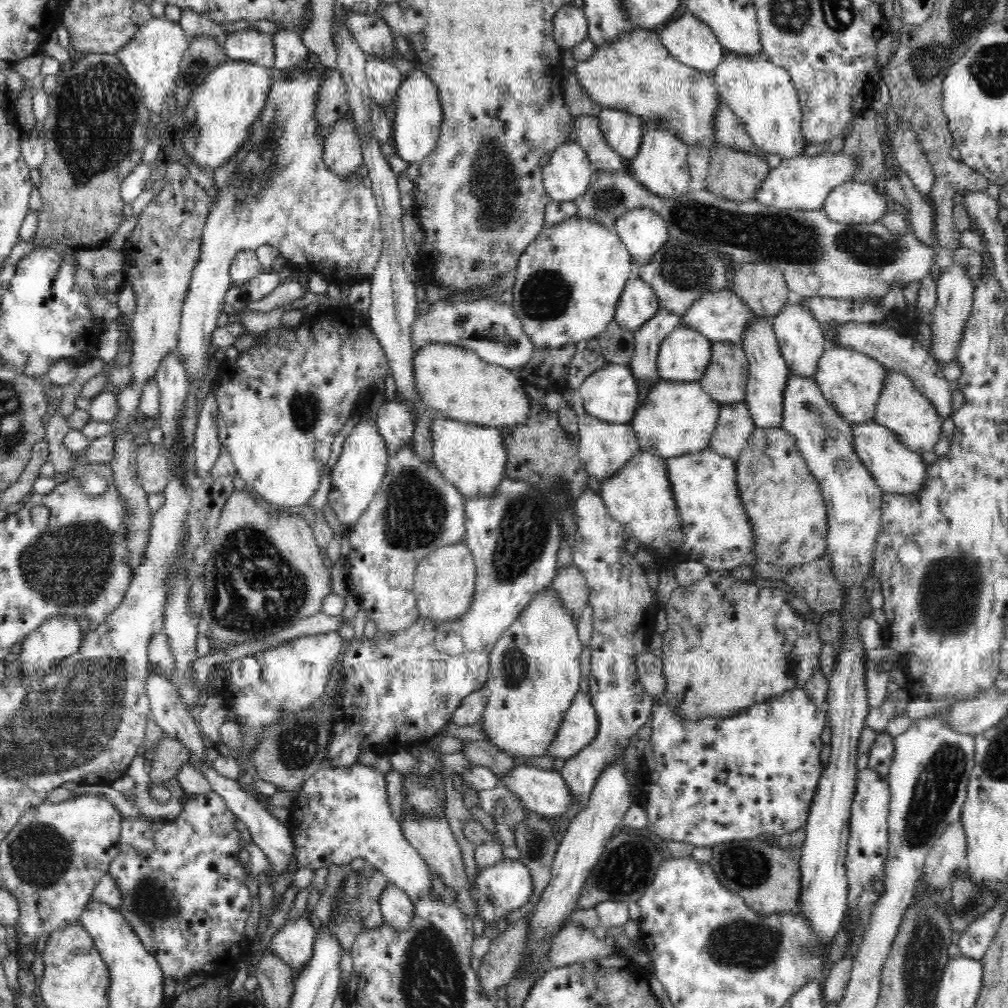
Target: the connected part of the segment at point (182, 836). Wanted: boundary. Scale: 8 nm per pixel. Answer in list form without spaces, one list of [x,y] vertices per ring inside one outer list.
[[[214,791],[206,794],[197,794],[188,796],[183,802],[181,813],[176,818],[169,821],[168,819],[145,817],[129,817],[125,815],[121,822],[120,831],[120,854],[112,860],[110,868],[108,868],[107,876],[116,883],[116,887],[122,893],[118,911],[122,914],[122,919],[126,923],[130,923],[130,928],[136,933],[136,936],[142,941],[144,948],[156,957],[160,963],[163,976],[165,978],[174,978],[176,982],[184,982],[185,980],[196,980],[208,972],[219,972],[220,966],[227,960],[234,960],[243,955],[243,951],[238,942],[244,937],[246,920],[250,914],[251,896],[250,888],[246,885],[246,870],[240,862],[238,862],[238,854],[240,852],[240,840],[244,836],[236,829],[236,815],[227,807],[226,801]]]

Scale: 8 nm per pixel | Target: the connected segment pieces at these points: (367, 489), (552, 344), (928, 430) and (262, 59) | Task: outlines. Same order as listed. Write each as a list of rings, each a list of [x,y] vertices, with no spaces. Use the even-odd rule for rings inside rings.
[[[364,409],[362,411],[360,422],[356,424],[352,433],[342,448],[341,455],[331,471],[331,488],[328,495],[328,507],[332,509],[332,512],[336,515],[336,518],[347,528],[350,528],[354,523],[363,516],[363,513],[368,509],[368,506],[373,500],[373,496],[380,490],[380,485],[384,480],[387,473],[389,456],[386,449],[386,443],[380,436],[380,432],[375,423],[371,419],[367,419],[364,413],[368,411]]]
[[[573,216],[572,218],[567,218],[558,224],[545,225],[540,234],[536,237],[536,240],[532,244],[528,245],[528,248],[523,252],[522,256],[519,256],[519,261],[517,262],[515,283],[509,293],[513,297],[511,302],[512,308],[514,309],[514,314],[516,318],[522,323],[522,330],[529,336],[532,344],[537,347],[550,347],[550,348],[560,348],[569,344],[576,344],[580,341],[594,338],[601,332],[607,329],[608,324],[614,321],[614,315],[616,310],[616,305],[618,300],[620,300],[620,295],[626,286],[626,283],[632,278],[631,268],[632,261],[630,260],[630,253],[626,250],[620,235],[616,232],[613,225],[600,225],[596,221],[592,221],[586,218],[580,218],[578,216]]]
[[[889,370],[884,385],[886,386],[882,387],[882,394],[876,402],[874,421],[892,430],[898,441],[910,450],[932,451],[940,439],[942,422],[944,421],[936,413],[934,405],[917,390],[906,376],[898,372]]]
[[[240,30],[227,35],[223,49],[230,60],[244,60],[272,68],[275,63],[274,36],[256,30]]]

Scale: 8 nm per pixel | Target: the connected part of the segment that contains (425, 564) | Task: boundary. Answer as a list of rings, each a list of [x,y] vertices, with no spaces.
[[[464,540],[447,544],[423,558],[414,574],[416,611],[421,617],[434,621],[452,621],[468,612],[476,582],[476,567],[473,554]]]

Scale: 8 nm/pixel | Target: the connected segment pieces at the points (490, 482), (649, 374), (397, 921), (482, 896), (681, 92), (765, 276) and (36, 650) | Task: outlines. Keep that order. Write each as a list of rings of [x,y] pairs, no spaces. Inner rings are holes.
[[[436,415],[430,423],[433,441],[433,463],[464,499],[490,496],[504,478],[507,451],[496,427],[478,426]]]
[[[659,308],[652,318],[633,331],[634,354],[628,367],[640,383],[643,392],[662,380],[656,367],[659,348],[664,338],[680,324],[681,318],[677,314]]]
[[[390,884],[379,900],[386,924],[396,931],[408,930],[414,918],[414,903],[400,888]]]
[[[504,858],[496,865],[488,866],[477,874],[476,883],[472,890],[477,904],[477,915],[483,922],[498,922],[506,918],[512,912],[531,900],[534,894],[532,876],[530,870],[520,860],[509,860]],[[488,897],[493,897],[494,902],[488,901]]]
[[[638,27],[638,30],[634,30],[634,32],[626,32],[626,34],[620,34],[618,40],[612,41],[612,44],[605,44],[604,46],[599,46],[595,48],[592,56],[588,58],[588,60],[578,61],[575,65],[576,70],[576,78],[578,78],[581,87],[584,89],[584,92],[595,102],[598,106],[602,108],[615,108],[616,110],[622,110],[626,113],[630,113],[636,116],[640,116],[645,121],[650,119],[656,119],[658,125],[662,125],[662,127],[666,129],[670,129],[670,131],[676,132],[676,135],[684,141],[687,145],[706,145],[706,147],[710,148],[712,145],[716,145],[714,133],[713,132],[713,118],[716,109],[718,108],[720,98],[719,98],[719,90],[714,82],[713,76],[711,76],[711,72],[700,72],[695,68],[690,66],[686,66],[681,62],[678,62],[673,56],[669,53],[669,50],[659,41],[659,36],[654,32],[654,30],[650,29],[642,29]]]
[[[764,263],[742,264],[730,284],[730,290],[734,291],[754,314],[761,317],[771,319],[792,298],[782,271]]]
[[[54,616],[54,618],[46,620],[46,622],[40,624],[34,632],[30,632],[21,644],[21,674],[23,676],[34,676],[34,679],[48,676],[50,670],[58,664],[58,661],[78,652],[81,648],[84,634],[76,618]]]

